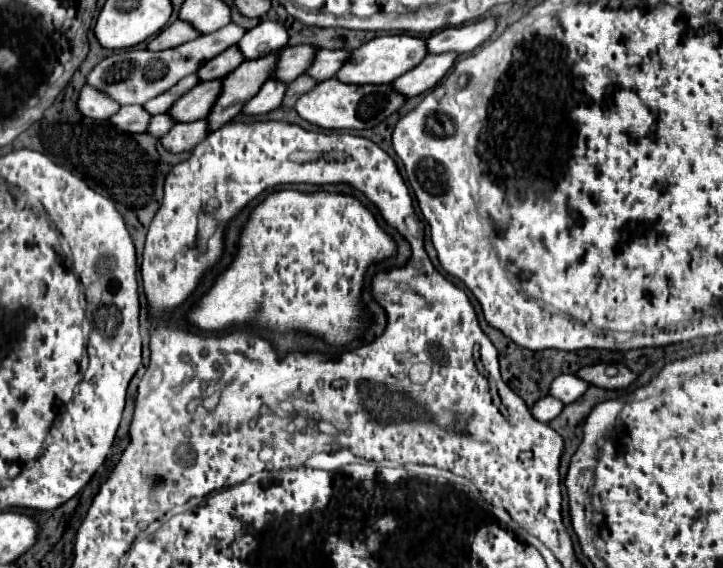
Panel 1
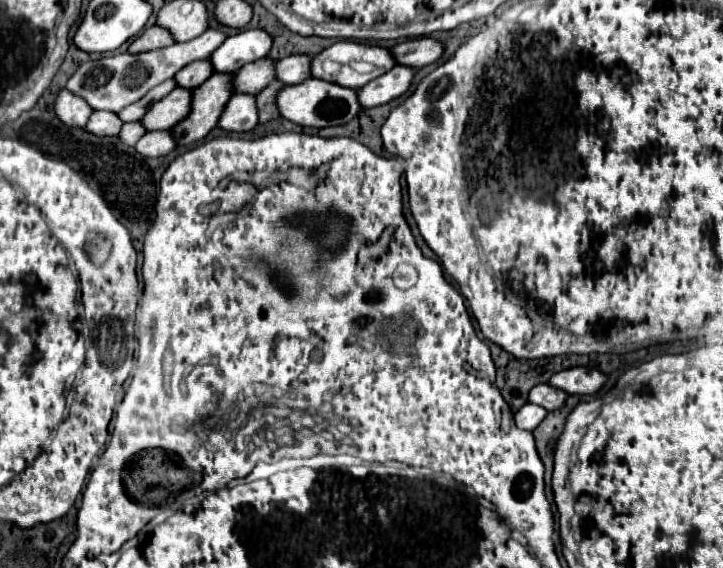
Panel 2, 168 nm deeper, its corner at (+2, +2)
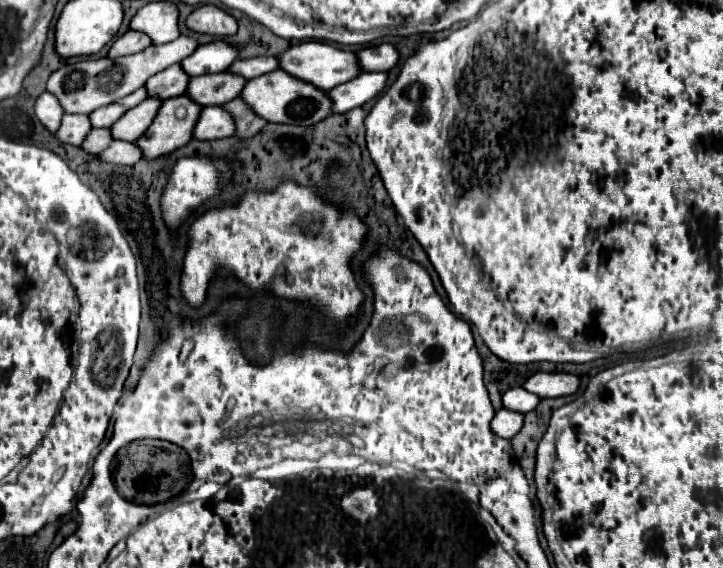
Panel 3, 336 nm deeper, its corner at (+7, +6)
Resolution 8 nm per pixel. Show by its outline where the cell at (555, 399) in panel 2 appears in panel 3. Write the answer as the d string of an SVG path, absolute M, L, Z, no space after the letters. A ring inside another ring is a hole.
M511 388L501 398L501 404L503 404L505 410L513 410L513 412L519 412L519 414L531 412L539 402L541 400L537 396L533 396L531 392L525 392L523 388Z

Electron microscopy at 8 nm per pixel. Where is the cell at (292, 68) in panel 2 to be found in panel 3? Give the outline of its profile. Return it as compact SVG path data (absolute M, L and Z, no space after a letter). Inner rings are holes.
M255 56L255 58L249 58L249 60L235 60L227 68L227 72L239 74L245 80L251 80L251 78L257 78L263 72L269 72L269 70L275 70L275 68L279 68L279 64L273 56Z

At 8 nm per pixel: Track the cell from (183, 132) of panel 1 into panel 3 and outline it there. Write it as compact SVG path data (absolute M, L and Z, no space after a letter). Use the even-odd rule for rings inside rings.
M115 140L99 154L99 160L111 162L111 164L121 164L121 166L133 166L141 160L141 152L137 152L135 144Z

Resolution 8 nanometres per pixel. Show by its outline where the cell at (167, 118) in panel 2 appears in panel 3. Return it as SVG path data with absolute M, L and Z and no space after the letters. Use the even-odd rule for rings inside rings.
M143 100L139 106L127 110L109 130L111 130L111 138L113 140L127 140L127 142L135 142L145 128L149 128L153 116L157 114L159 108L159 100Z

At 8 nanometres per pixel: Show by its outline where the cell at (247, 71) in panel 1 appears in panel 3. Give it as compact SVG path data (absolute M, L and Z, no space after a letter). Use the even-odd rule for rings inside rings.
M179 96L173 100L163 100L153 124L135 142L145 160L155 160L171 154L173 150L191 142L193 124L201 108L189 100L189 96Z

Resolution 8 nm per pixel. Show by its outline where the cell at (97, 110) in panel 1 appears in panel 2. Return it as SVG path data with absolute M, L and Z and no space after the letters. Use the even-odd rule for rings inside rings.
M60 90L54 102L54 110L56 110L56 116L66 126L86 126L90 120L90 114L94 112L82 96L74 96L74 92L68 92L68 90Z

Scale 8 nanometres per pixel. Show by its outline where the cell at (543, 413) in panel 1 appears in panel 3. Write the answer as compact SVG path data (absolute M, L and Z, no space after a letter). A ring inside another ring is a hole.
M499 410L491 420L491 432L505 440L513 438L521 430L521 426L523 426L523 414L517 414L517 412Z

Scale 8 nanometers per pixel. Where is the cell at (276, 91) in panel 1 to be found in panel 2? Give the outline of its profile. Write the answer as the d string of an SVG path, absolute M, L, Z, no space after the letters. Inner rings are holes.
M234 94L226 104L222 118L218 122L218 126L228 132L248 132L256 124L258 124L258 106L254 94Z

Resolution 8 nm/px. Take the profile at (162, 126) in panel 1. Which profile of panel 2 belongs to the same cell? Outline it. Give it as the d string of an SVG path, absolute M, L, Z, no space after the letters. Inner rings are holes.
M136 120L136 122L128 122L128 124L124 124L124 126L122 126L120 138L122 138L122 142L126 142L126 144L134 146L134 144L144 136L144 134L146 134L144 124L142 124L140 120Z

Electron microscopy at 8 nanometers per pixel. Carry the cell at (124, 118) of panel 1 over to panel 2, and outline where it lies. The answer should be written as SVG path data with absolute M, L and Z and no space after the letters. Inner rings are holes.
M100 110L90 116L90 124L86 124L86 130L94 132L98 136L118 136L122 126L124 126L124 122L120 120L118 114Z

